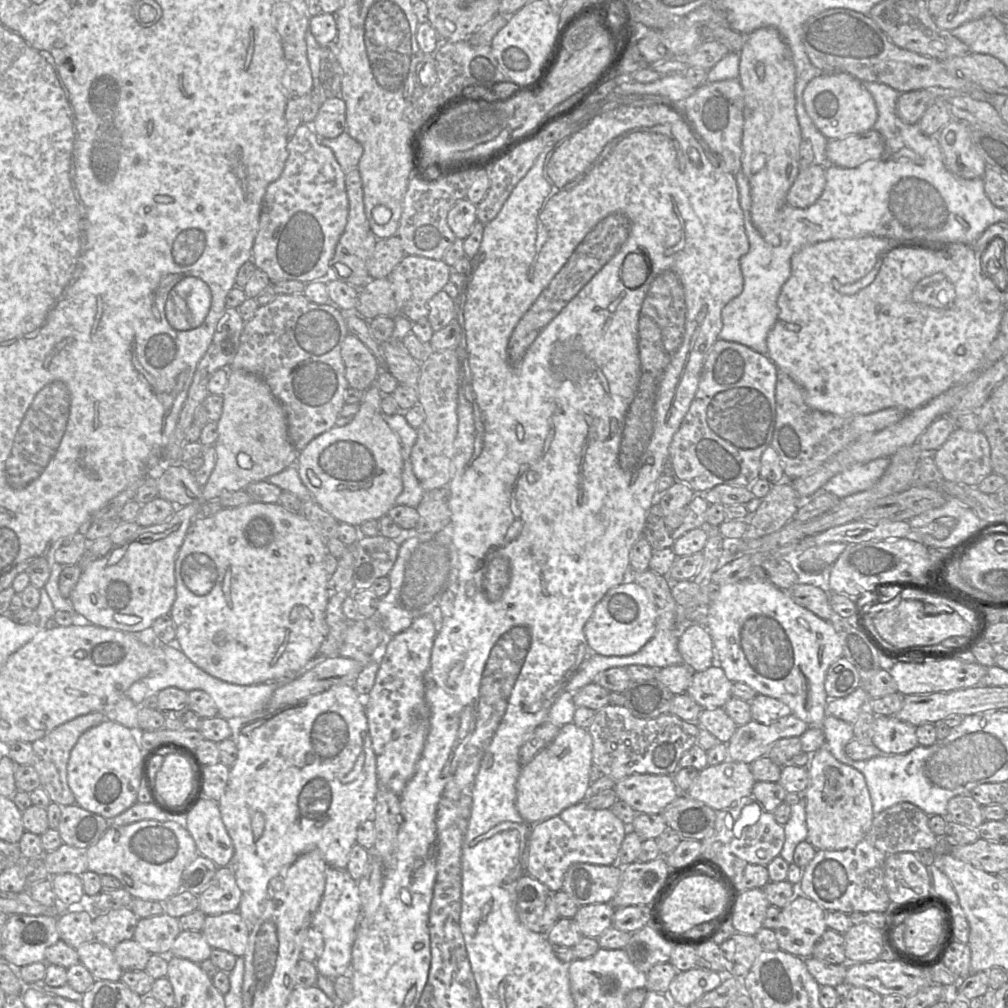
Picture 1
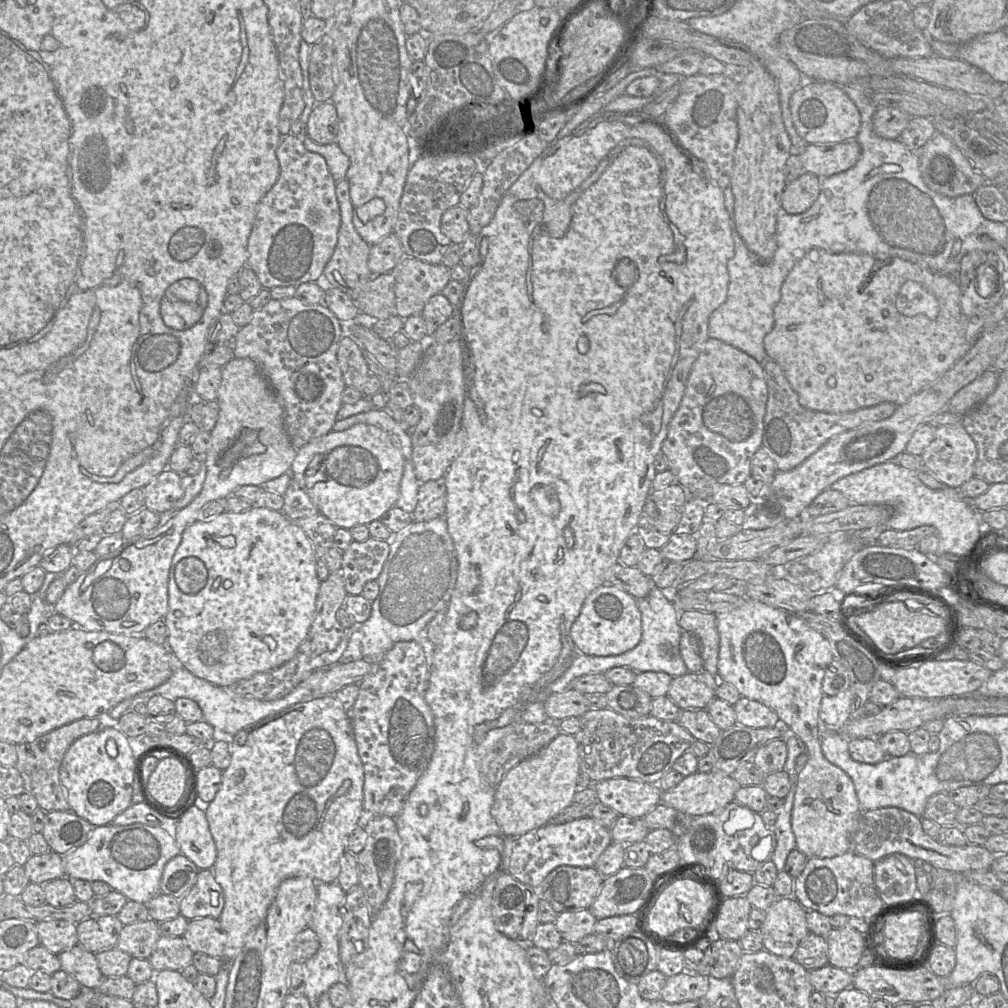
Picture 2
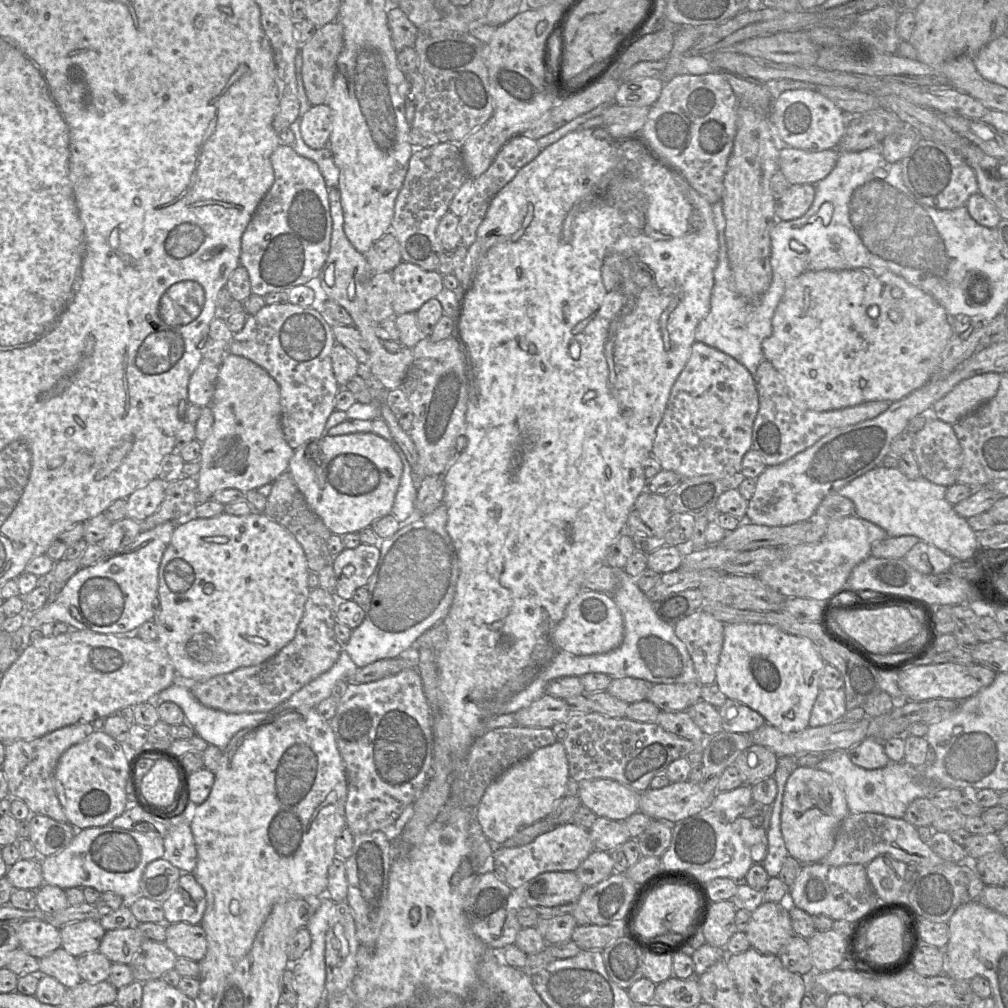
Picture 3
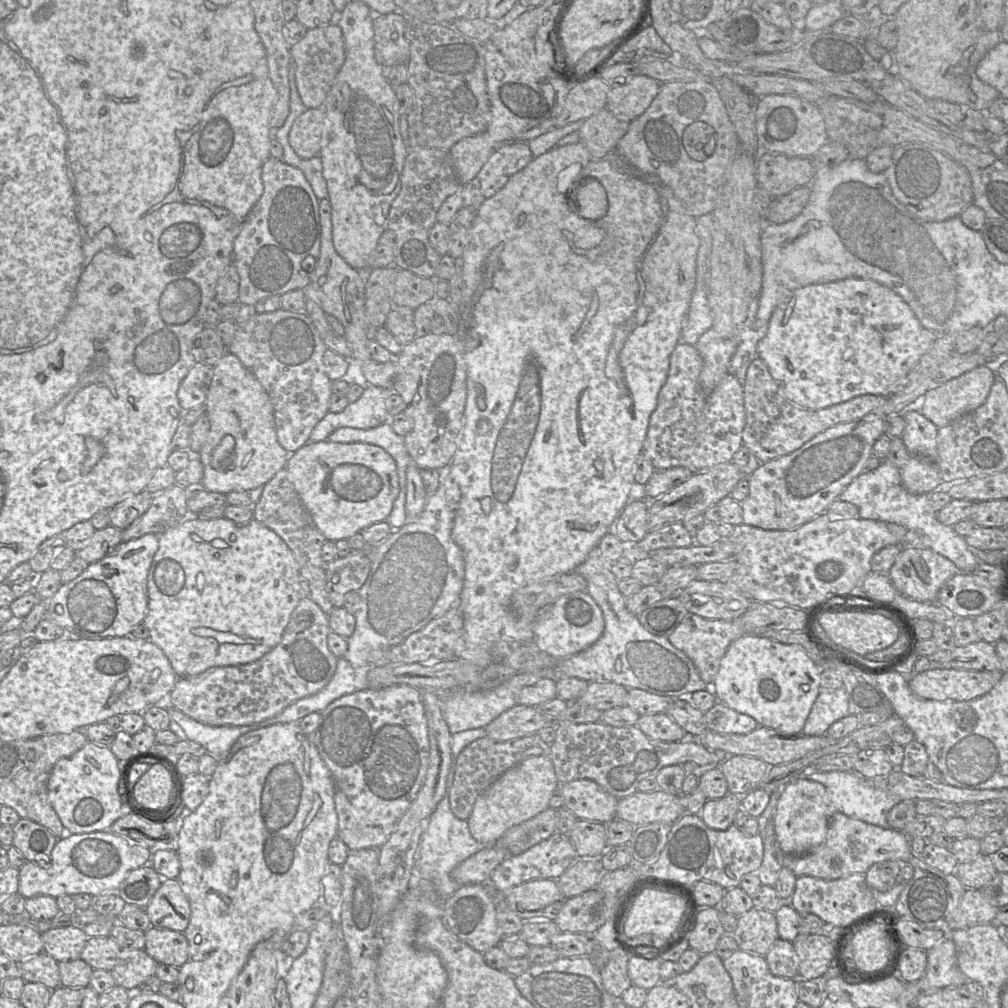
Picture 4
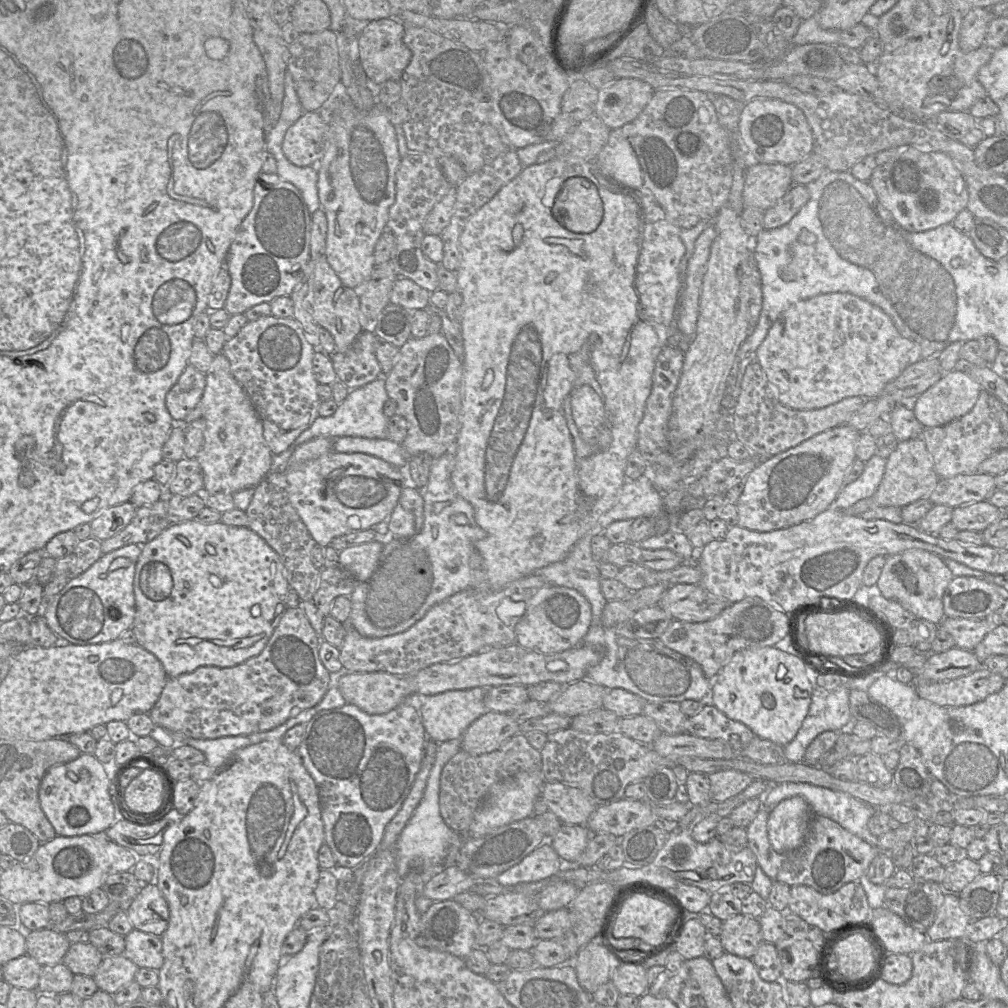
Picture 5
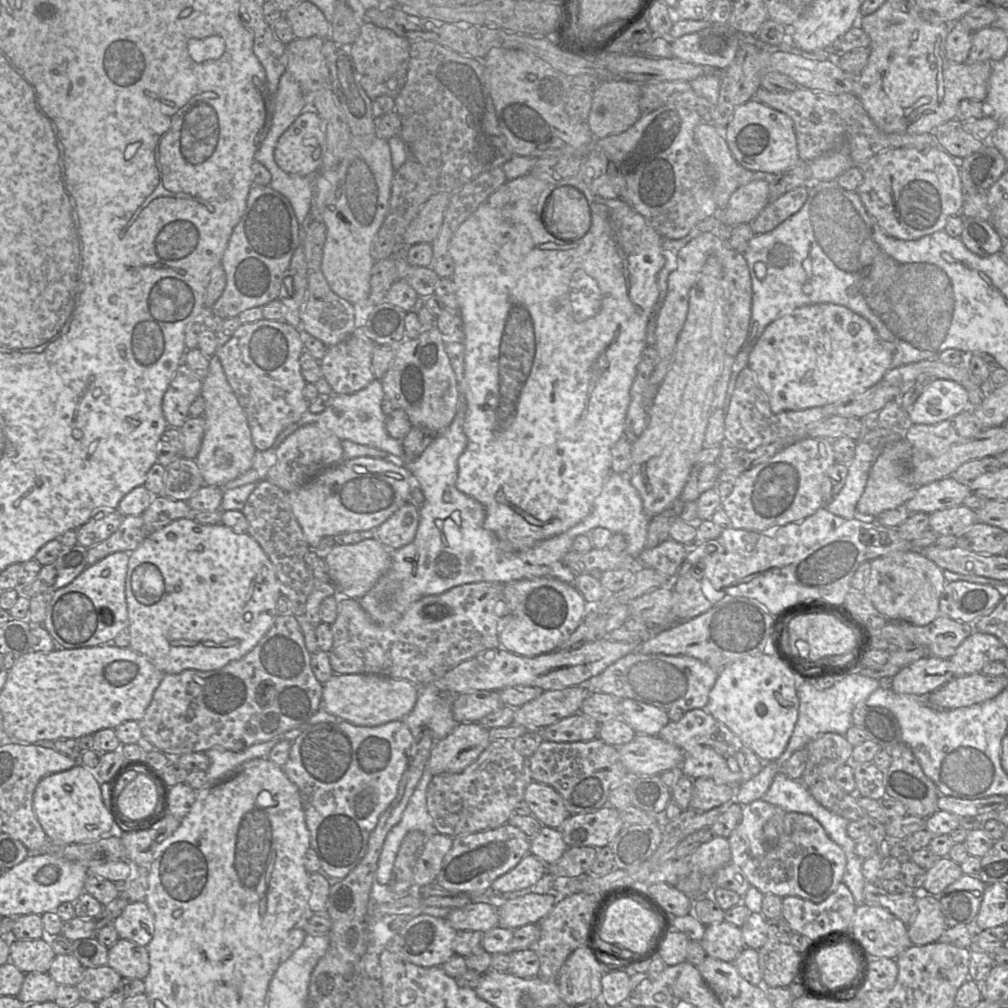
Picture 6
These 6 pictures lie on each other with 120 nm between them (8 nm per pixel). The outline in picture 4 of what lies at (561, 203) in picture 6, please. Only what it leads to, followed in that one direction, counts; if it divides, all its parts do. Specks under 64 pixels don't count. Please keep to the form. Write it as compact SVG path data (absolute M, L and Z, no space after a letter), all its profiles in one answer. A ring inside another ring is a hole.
M588 178L575 187L573 199L567 196L569 207L580 217L587 220L598 220L608 210L608 198L602 184L595 178Z

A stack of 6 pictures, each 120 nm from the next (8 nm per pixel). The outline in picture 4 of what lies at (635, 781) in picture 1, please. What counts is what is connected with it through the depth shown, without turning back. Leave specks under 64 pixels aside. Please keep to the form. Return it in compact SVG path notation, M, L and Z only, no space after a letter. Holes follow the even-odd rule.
M581 779L566 784L560 784L556 793L561 795L564 807L579 820L608 824L616 819L619 800L592 780Z

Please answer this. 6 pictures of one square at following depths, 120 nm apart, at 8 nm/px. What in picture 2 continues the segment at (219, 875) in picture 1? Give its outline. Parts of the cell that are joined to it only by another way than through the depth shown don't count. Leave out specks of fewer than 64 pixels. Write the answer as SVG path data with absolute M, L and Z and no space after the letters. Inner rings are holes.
M200 870L193 887L180 899L180 915L188 920L218 919L224 907L224 892L210 870Z

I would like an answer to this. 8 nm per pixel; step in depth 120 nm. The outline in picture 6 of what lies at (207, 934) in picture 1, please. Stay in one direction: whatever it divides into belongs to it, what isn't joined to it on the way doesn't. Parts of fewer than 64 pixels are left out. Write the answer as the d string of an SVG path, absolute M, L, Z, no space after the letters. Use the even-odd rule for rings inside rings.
M119 938L108 952L108 963L122 978L142 979L150 969L149 954L146 946Z

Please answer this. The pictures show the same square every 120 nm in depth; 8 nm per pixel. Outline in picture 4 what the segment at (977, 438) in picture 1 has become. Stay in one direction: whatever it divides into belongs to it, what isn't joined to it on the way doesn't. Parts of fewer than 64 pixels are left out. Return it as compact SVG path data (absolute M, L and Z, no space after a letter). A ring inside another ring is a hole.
M907 411L903 417L905 428L901 439L910 455L936 463L939 428L918 411Z

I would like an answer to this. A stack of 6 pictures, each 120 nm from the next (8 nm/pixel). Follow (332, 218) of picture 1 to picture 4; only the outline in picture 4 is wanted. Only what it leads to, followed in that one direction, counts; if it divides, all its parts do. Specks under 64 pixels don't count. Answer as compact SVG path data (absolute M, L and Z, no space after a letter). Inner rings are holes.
M269 157L263 165L261 177L262 177L263 187L264 187L263 194L260 197L260 199L257 201L257 203L253 206L250 213L248 214L234 243L232 264L236 267L240 277L239 297L238 297L239 305L255 305L260 300L271 296L281 296L282 294L291 290L306 289L309 286L309 283L312 279L312 272L305 271L302 268L302 262L308 256L313 256L315 258L318 258L320 254L321 226L320 226L320 219L319 219L319 200L315 196L312 187L307 181L304 173L300 169L286 164L281 159L275 159Z

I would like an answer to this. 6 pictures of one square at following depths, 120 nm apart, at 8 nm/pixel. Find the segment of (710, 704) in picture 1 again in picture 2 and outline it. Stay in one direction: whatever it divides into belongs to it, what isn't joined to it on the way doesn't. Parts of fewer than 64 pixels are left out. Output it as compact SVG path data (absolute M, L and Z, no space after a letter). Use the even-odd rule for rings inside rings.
M705 670L688 672L673 677L666 696L681 709L706 709L716 698L719 683L717 676Z

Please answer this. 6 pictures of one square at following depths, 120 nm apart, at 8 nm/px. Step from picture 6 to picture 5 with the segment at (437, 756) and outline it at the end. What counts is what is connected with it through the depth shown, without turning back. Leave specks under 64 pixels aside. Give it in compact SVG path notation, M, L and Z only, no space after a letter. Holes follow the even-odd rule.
M487 712L477 718L461 737L461 750L482 755L500 748L519 733L519 722L507 713Z

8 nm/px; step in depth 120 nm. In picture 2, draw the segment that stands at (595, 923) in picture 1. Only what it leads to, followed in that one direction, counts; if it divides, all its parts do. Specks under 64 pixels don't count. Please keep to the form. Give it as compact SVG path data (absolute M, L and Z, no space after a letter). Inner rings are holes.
M589 909L558 914L554 924L560 932L563 941L575 943L585 936L594 933L597 919Z

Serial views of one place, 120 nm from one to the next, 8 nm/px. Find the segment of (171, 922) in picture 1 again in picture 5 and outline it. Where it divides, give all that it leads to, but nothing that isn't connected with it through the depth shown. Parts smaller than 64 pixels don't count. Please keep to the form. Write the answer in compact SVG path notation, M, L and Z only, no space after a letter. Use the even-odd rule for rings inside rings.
M89 942L71 944L62 963L74 975L93 976L104 957L100 951Z

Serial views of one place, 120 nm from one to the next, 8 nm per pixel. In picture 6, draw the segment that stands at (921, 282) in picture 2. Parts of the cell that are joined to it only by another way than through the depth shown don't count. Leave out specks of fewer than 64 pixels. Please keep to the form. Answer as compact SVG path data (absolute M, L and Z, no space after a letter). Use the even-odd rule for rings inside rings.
M821 303L797 308L790 314L770 324L751 352L748 360L748 368L755 373L760 387L768 398L771 410L774 413L780 413L784 411L822 407L846 398L854 398L855 396L865 393L868 389L878 384L883 379L885 374L891 369L892 360L896 352L897 347L893 343L882 339L872 327L870 322L864 317L841 305Z

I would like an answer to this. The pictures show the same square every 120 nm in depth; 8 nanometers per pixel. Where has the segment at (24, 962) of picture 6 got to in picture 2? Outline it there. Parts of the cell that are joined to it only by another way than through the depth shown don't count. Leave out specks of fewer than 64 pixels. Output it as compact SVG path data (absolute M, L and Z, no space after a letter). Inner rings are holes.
M111 915L89 917L78 922L76 926L78 945L96 954L116 946L124 925L116 915Z

